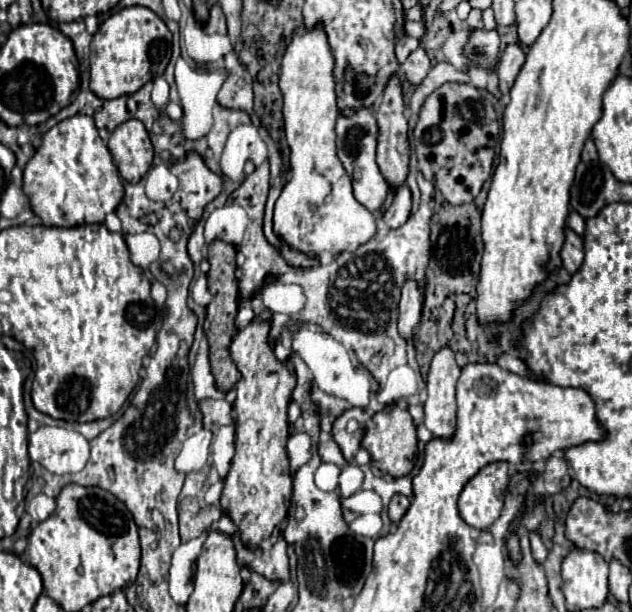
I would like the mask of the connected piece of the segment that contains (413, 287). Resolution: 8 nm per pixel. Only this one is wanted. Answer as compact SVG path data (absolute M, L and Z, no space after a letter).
M405 282L399 302L399 334L407 342L413 340L413 328L421 320L421 290L415 282Z

